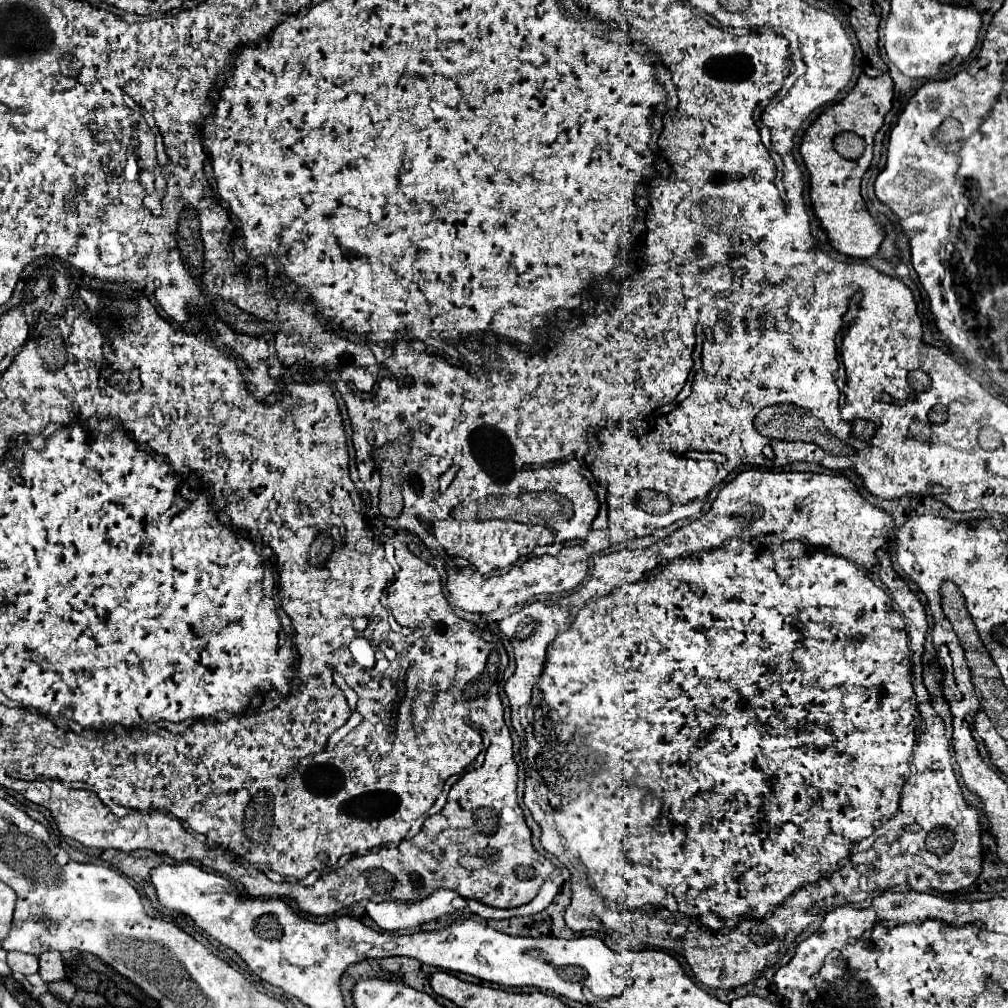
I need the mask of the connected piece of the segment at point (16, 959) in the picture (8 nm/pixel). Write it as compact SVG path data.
M9 951L9 953L7 953L7 963L9 963L11 971L19 971L19 973L23 973L23 975L37 973L37 967L39 967L37 955L19 953L19 951Z

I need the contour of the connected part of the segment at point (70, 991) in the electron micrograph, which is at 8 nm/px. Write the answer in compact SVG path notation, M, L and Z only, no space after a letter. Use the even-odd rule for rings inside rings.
M61 979L61 981L55 981L55 983L51 983L49 985L49 991L57 997L57 999L61 999L61 1001L71 1001L73 999L73 995L75 995L75 985L71 983L71 981L67 981L67 979Z

